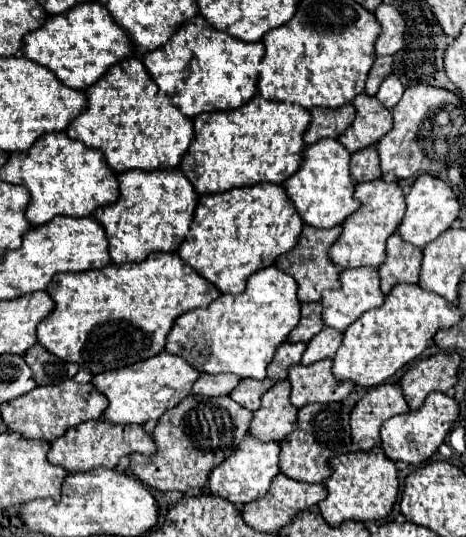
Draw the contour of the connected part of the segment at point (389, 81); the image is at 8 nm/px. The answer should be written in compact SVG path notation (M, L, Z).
M389 75L389 77L383 81L383 85L379 87L377 99L379 99L387 109L393 109L393 107L399 103L399 99L403 97L403 91L405 91L405 87L401 85L401 81L399 81L395 75Z

